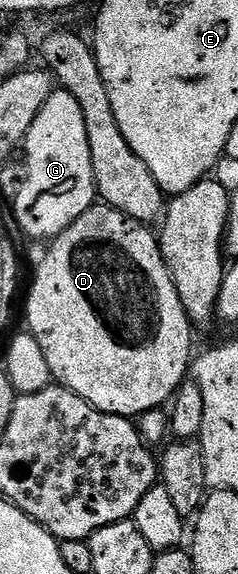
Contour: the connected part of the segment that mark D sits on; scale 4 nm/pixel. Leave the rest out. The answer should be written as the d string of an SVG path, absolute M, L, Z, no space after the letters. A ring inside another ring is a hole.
M95 203L88 211L84 211L84 215L80 215L80 219L76 219L76 223L72 223L58 237L53 238L49 245L50 250L43 255L42 262L34 273L34 282L30 285L30 294L26 297L25 328L35 337L41 350L44 351L51 378L65 389L71 389L76 395L80 395L92 407L117 417L138 419L153 409L162 409L173 398L174 392L179 389L183 381L187 380L191 372L190 332L192 332L192 326L184 311L184 303L180 303L180 295L176 291L172 275L162 258L162 247L155 230L149 225L143 225L142 222L124 215L111 205Z

